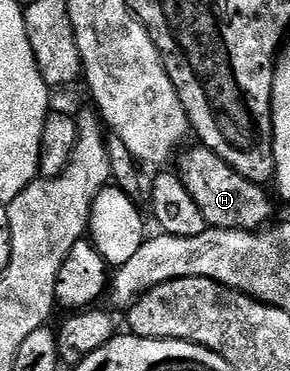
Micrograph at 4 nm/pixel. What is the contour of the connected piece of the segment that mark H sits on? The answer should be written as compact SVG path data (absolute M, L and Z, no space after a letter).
M201 146L190 148L176 160L176 175L184 182L184 190L192 194L192 202L200 206L207 228L257 232L271 223L274 204L263 185L244 178L232 166L223 162L212 150Z

